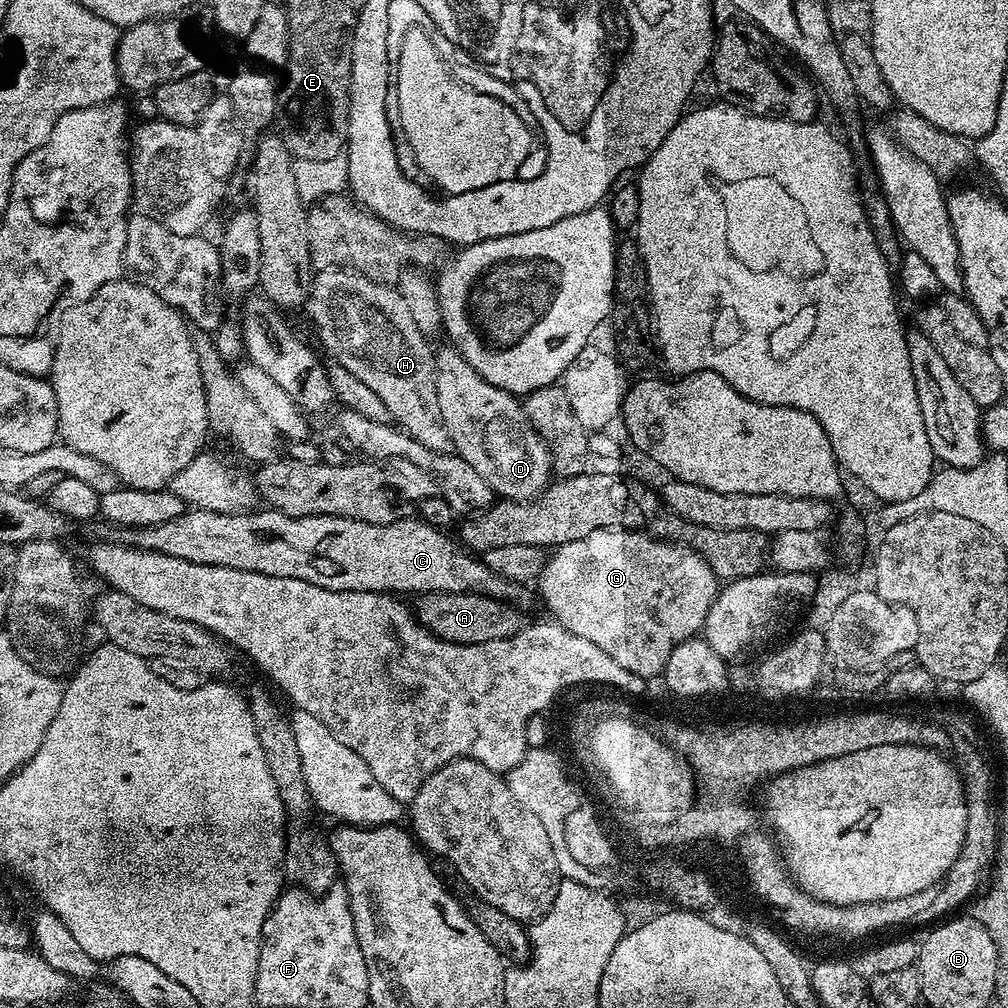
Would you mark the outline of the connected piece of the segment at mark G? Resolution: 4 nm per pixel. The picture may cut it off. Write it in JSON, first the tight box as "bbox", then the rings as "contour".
{"bbox":[538,528,718,678],"contour":[[[607,528],[559,545],[545,559],[538,587],[539,599],[541,596],[548,603],[556,615],[553,617],[563,623],[567,632],[586,638],[586,642],[594,642],[594,646],[602,646],[602,650],[606,650],[618,666],[651,678],[663,673],[670,654],[678,644],[693,639],[703,629],[706,614],[710,614],[712,603],[716,600],[718,577],[700,553],[685,548],[683,544],[656,540],[627,528]]]}

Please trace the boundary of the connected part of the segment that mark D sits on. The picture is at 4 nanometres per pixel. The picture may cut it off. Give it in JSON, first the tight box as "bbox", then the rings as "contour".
{"bbox":[436,346,552,502],"contour":[[[451,346],[437,347],[436,357],[436,389],[438,390],[438,410],[442,410],[442,422],[448,431],[448,437],[452,439],[452,448],[455,455],[466,458],[482,478],[491,485],[493,493],[504,500],[523,502],[540,495],[549,487],[552,471],[552,454],[548,450],[548,444],[534,430],[532,423],[526,418],[524,405],[512,393],[486,382],[462,358],[462,354]]]}

